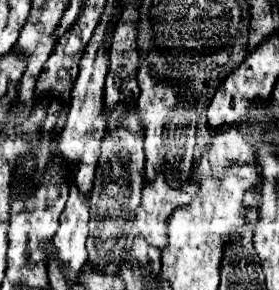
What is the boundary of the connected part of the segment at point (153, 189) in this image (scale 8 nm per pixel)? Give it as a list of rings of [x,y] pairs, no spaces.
[[[156,177],[152,183],[146,181],[142,187],[142,201],[136,209],[136,217],[132,221],[132,231],[128,235],[128,245],[136,235],[146,237],[146,241],[154,247],[166,245],[166,217],[174,207],[184,205],[198,191],[198,185],[186,185],[180,189],[172,189],[164,177]]]

